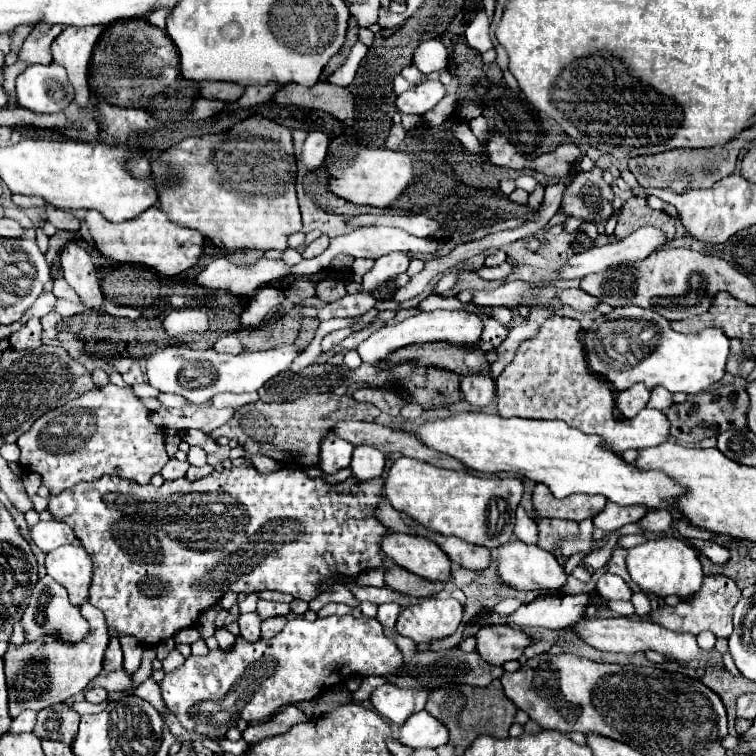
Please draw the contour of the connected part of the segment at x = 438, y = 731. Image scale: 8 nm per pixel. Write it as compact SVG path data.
M421 710L401 726L397 740L411 748L437 748L447 744L449 728L433 718L427 710Z

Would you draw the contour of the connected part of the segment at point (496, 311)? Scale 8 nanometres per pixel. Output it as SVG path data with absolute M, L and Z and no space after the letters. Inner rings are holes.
M495 306L495 308L489 310L489 314L491 314L491 318L495 318L497 322L501 322L503 325L510 322L513 316L513 312L509 308L505 308L505 306Z

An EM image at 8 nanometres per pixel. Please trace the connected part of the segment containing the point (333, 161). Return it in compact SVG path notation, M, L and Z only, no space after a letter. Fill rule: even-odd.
M337 136L331 140L325 166L331 174L331 180L329 180L331 192L353 204L391 206L413 182L411 152L389 150L389 148L369 148L357 142L345 142L345 136Z

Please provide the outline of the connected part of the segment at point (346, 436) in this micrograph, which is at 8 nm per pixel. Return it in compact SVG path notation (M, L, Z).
M349 420L349 422L337 422L331 432L341 436L343 440L351 442L353 446L373 446L373 448L381 450L383 454L401 452L403 456L419 458L423 462L429 462L429 464L435 464L441 468L467 472L465 464L461 464L457 458L429 450L425 444L417 442L417 438L413 438L413 434L407 434L403 430L393 430L387 426L375 424L375 422Z

